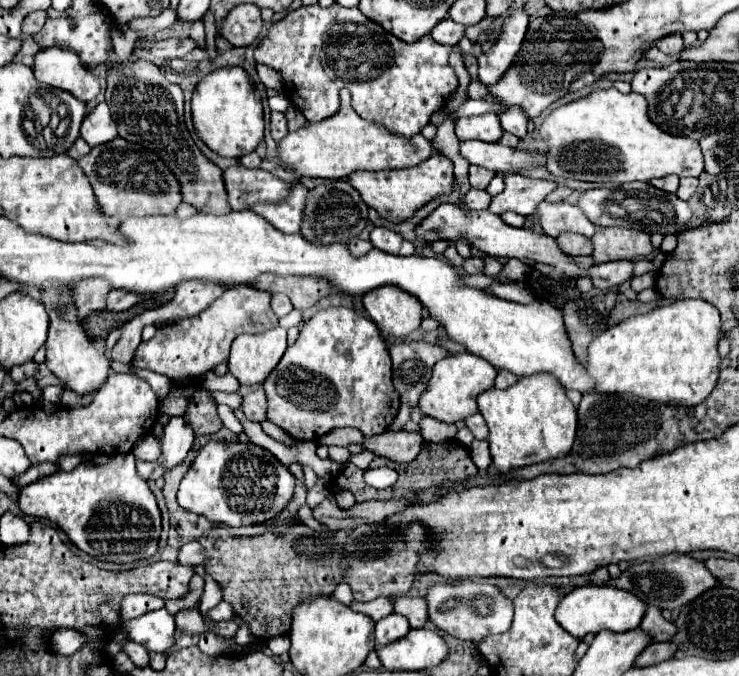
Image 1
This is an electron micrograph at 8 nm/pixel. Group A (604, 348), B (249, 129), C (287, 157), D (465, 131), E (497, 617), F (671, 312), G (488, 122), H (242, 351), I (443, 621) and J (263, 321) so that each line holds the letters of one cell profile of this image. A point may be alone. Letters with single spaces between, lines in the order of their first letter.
A F
B
C
D G
E I
H
J

